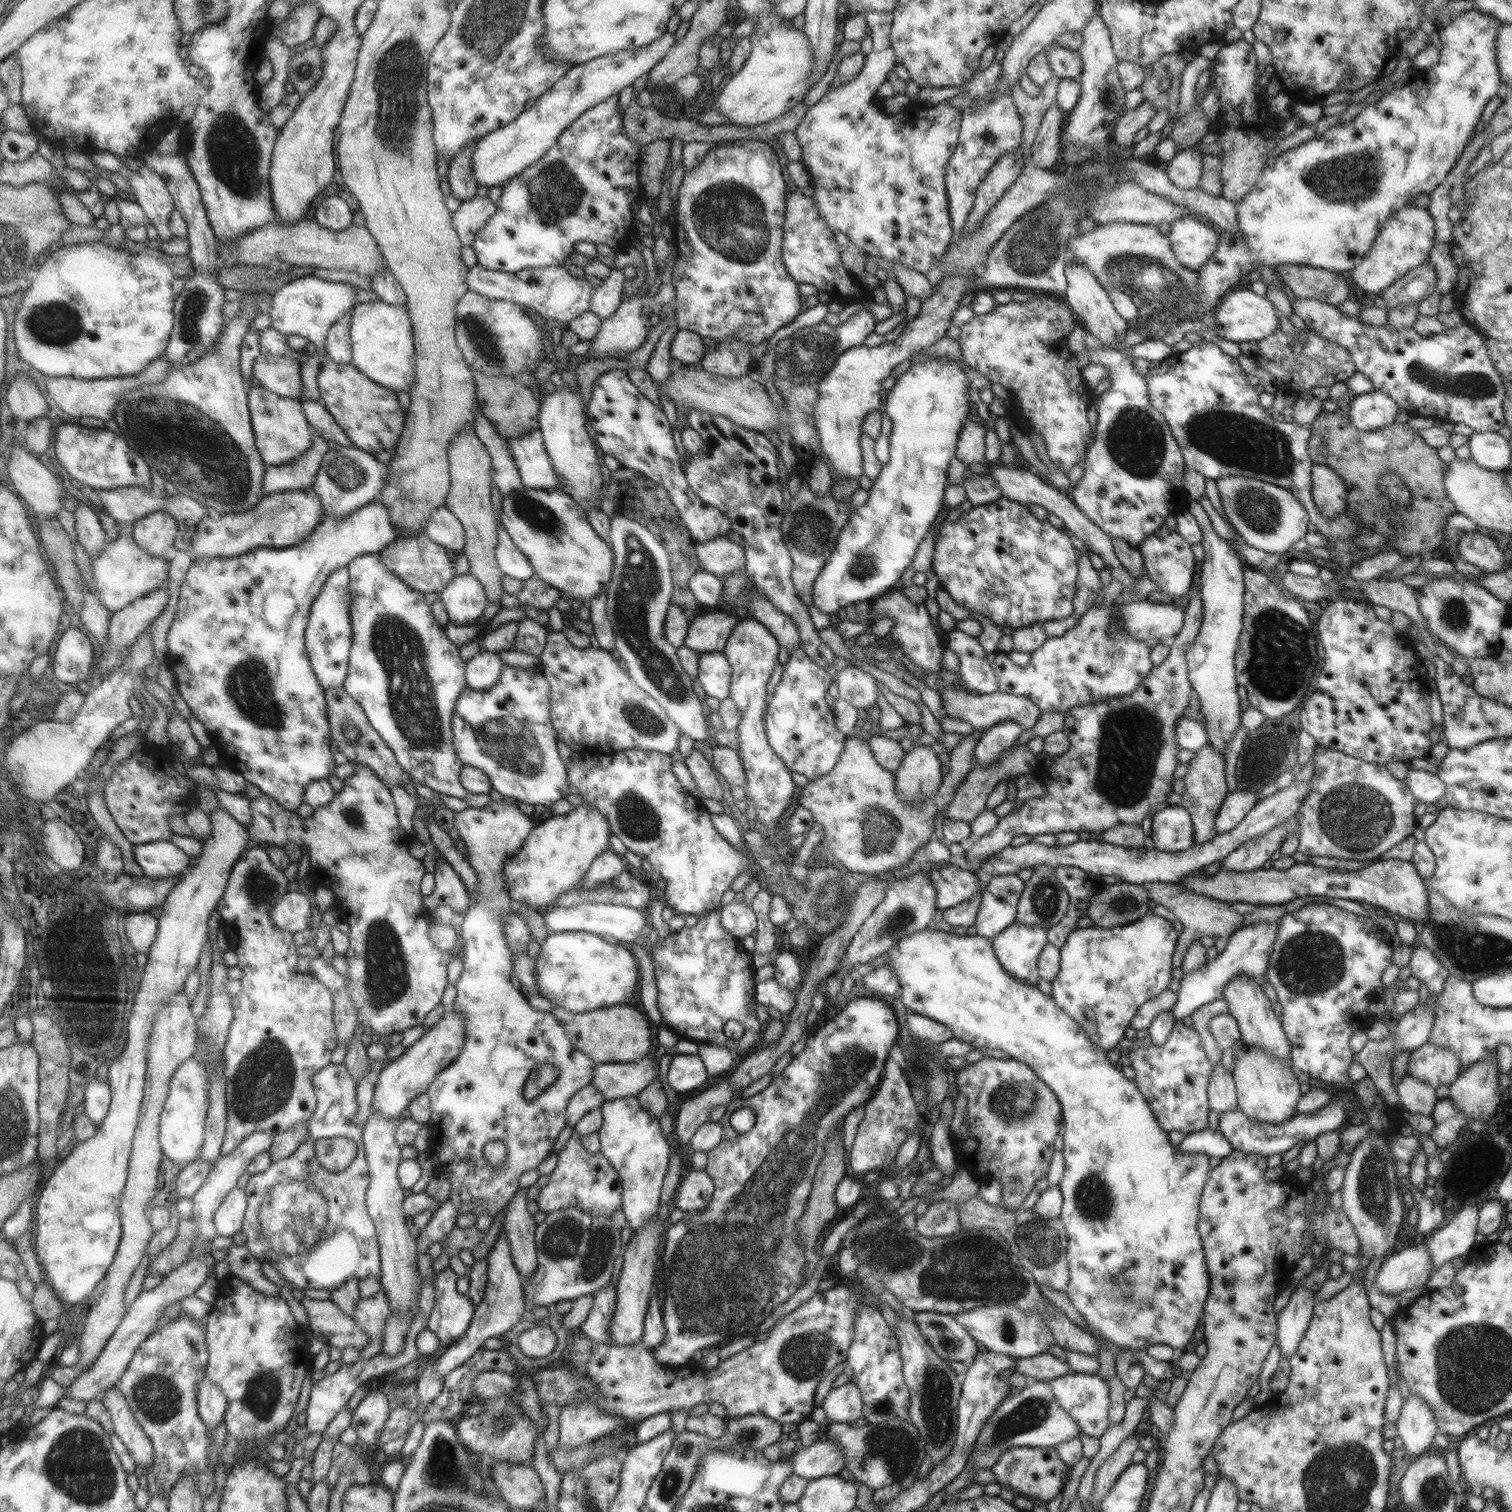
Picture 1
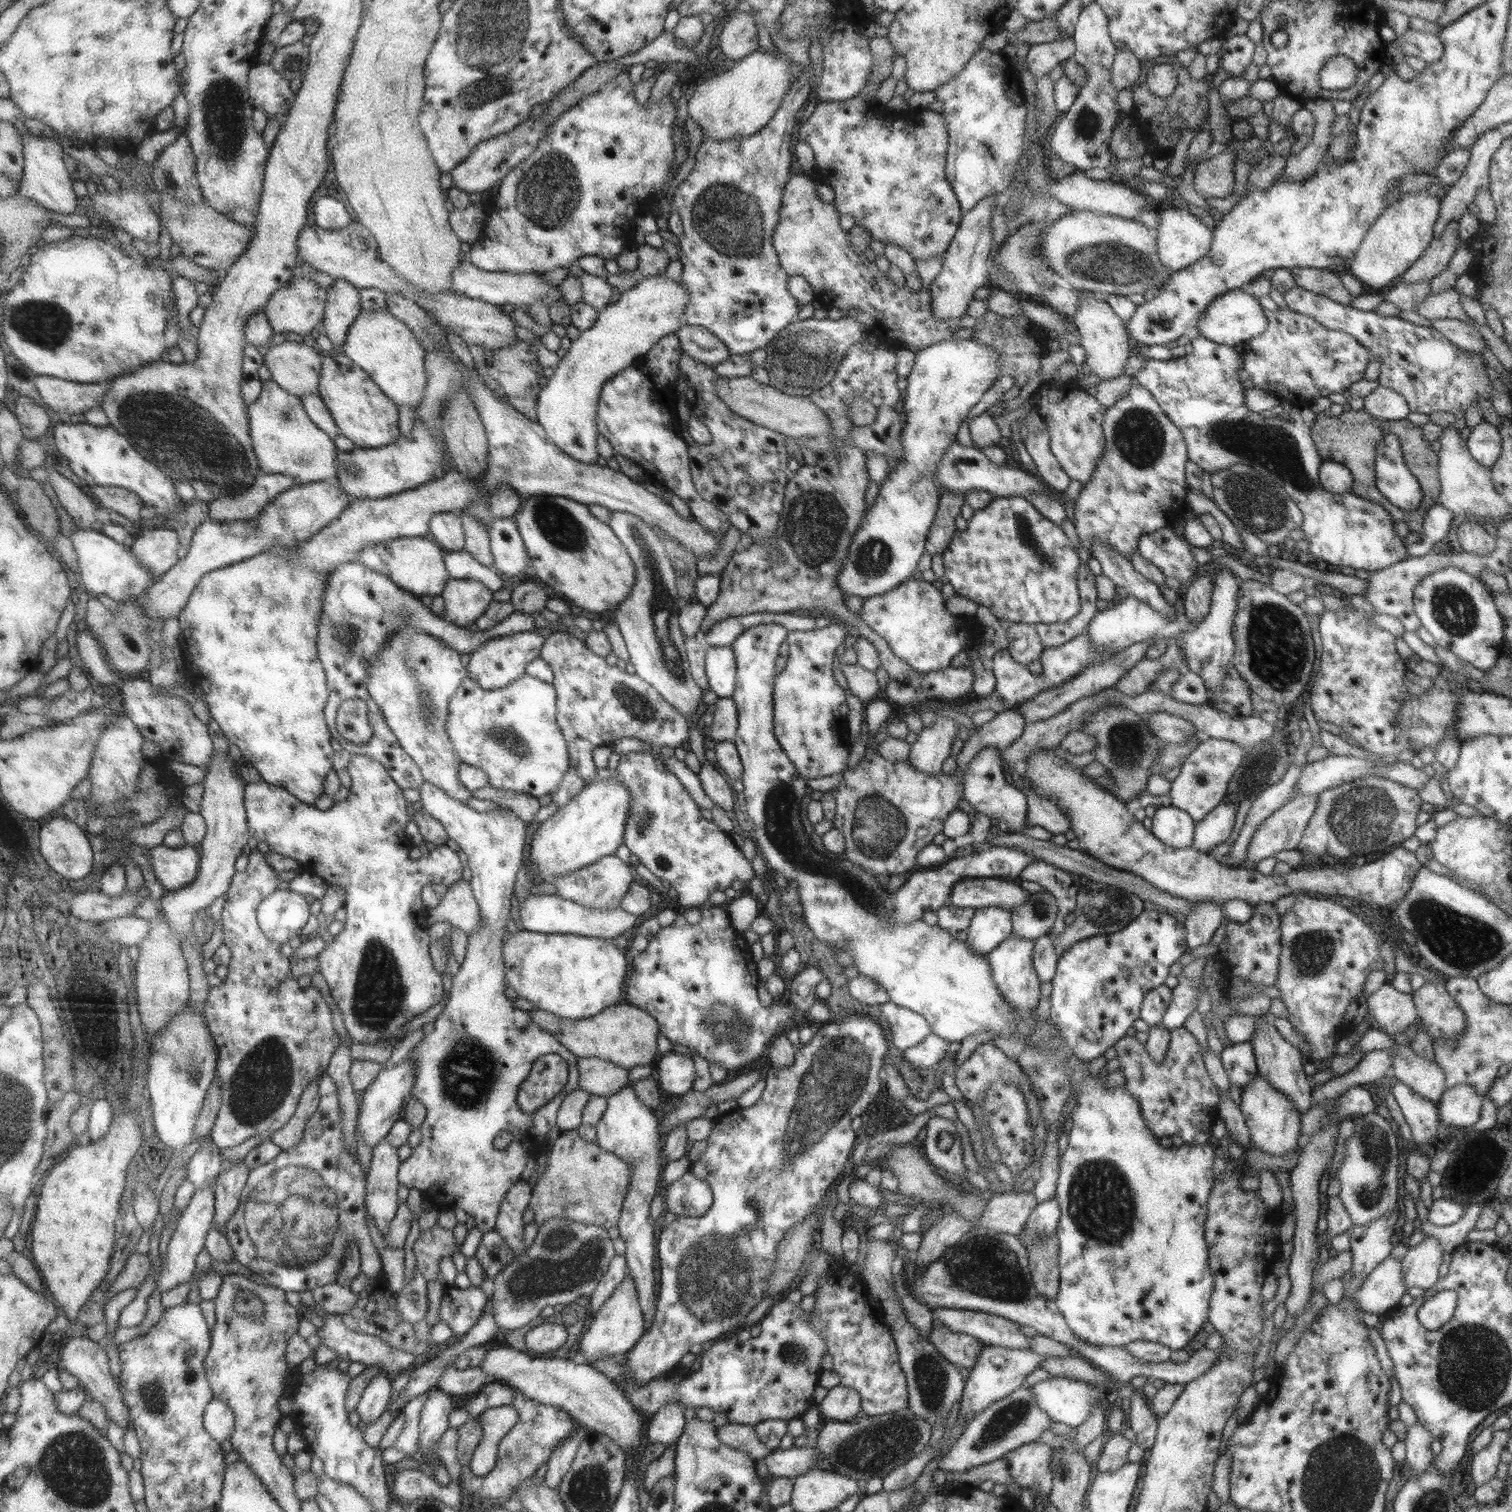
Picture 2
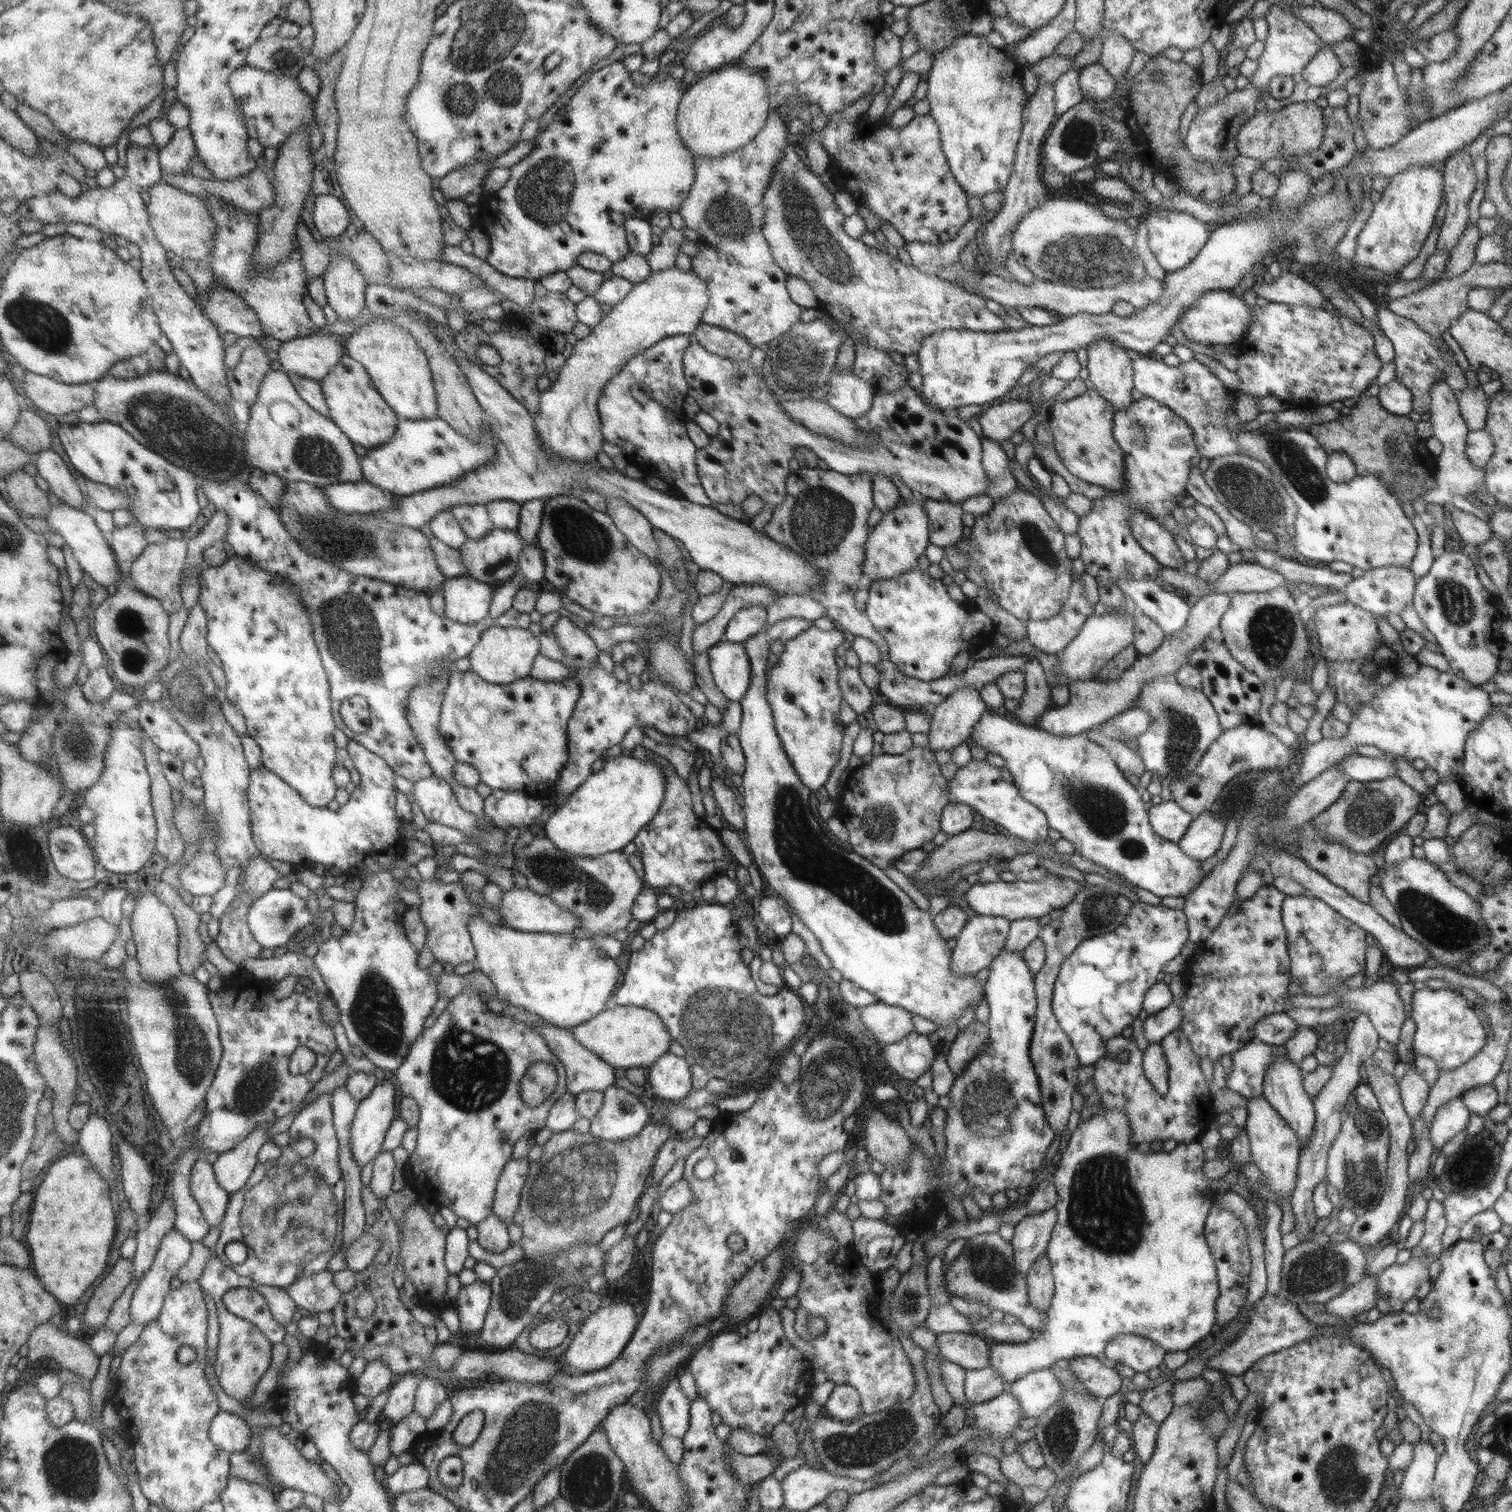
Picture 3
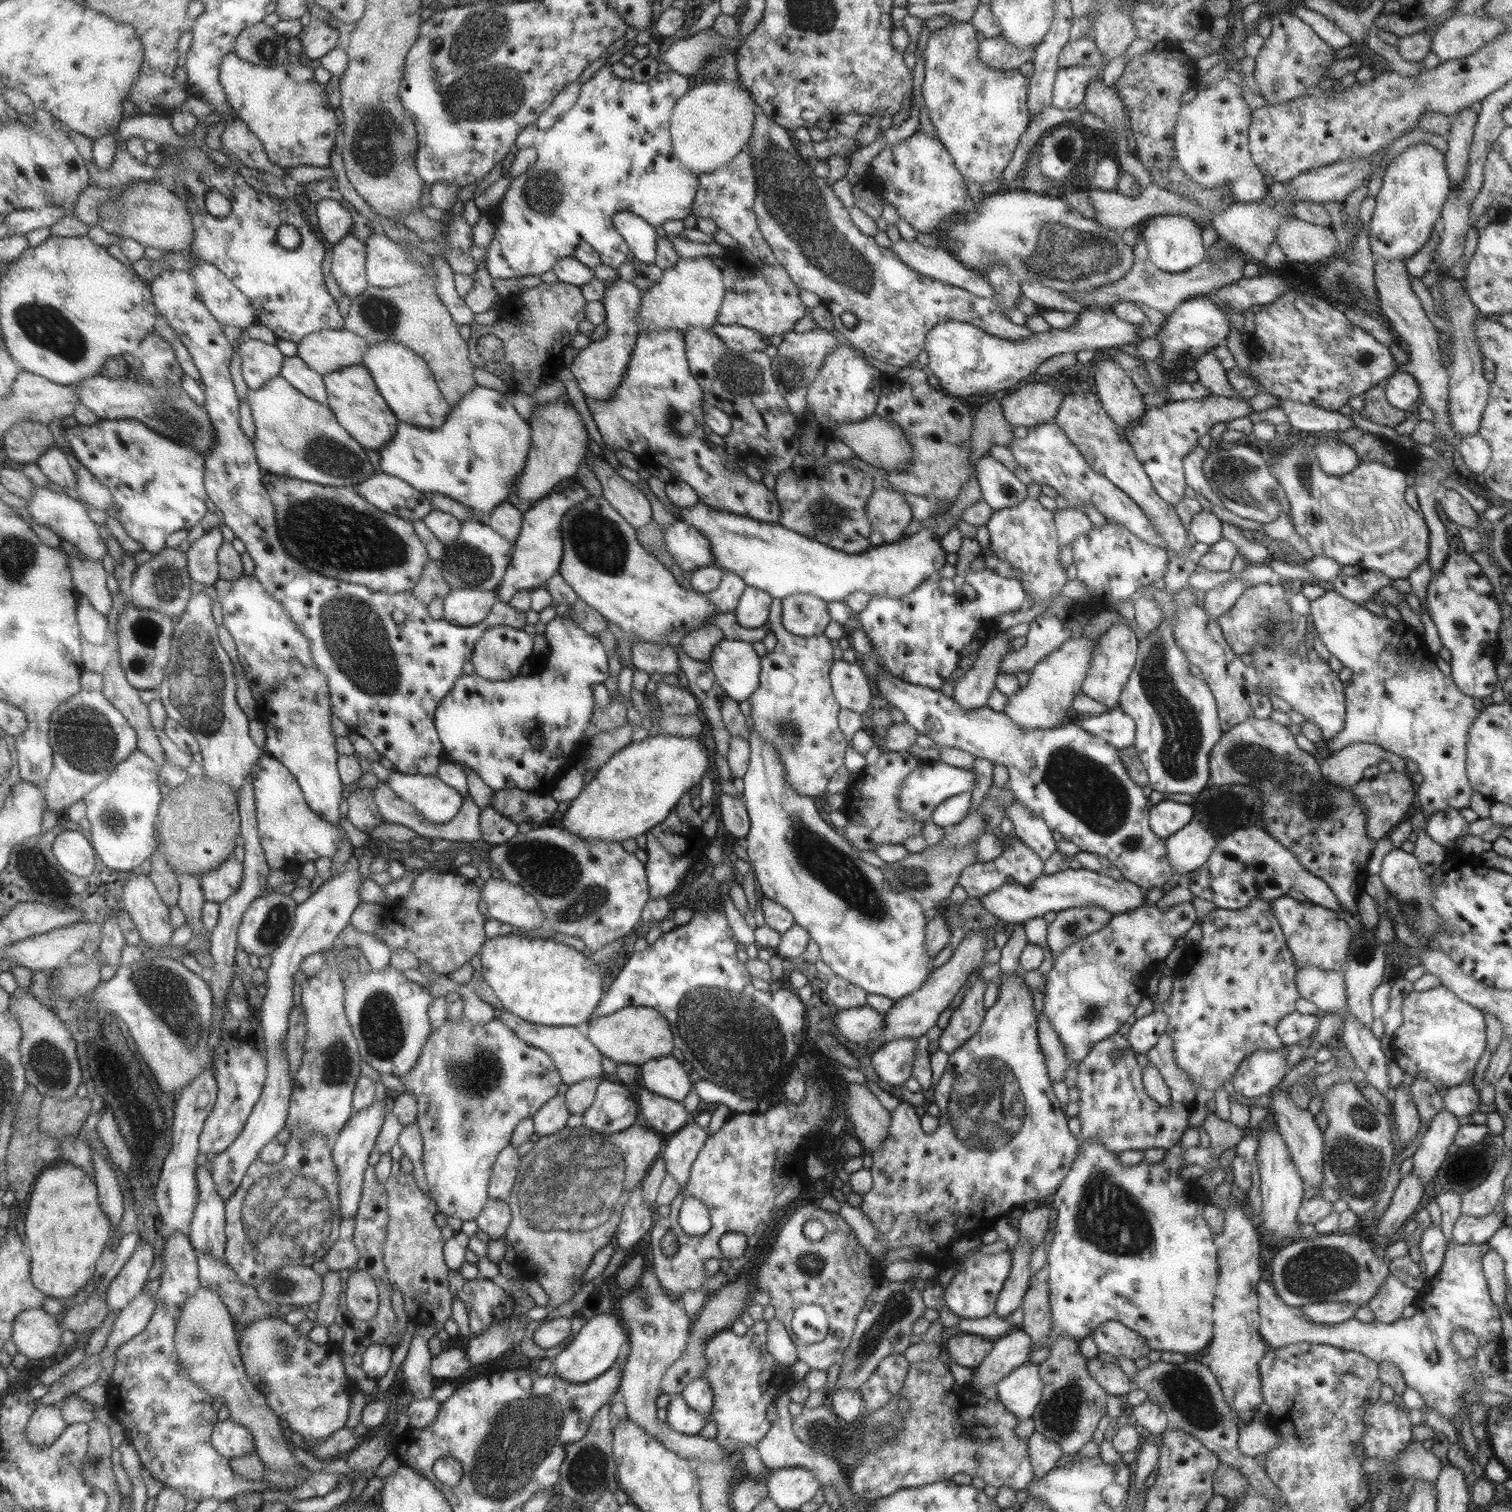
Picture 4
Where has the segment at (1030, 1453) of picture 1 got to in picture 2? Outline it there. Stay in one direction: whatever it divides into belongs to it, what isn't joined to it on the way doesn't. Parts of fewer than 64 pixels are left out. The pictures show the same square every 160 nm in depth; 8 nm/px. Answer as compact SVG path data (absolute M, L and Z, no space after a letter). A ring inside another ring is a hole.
M1038 1441L1022 1444L1004 1454L1009 1476L1019 1487L1034 1486L1038 1500L1047 1499L1052 1487L1052 1449Z

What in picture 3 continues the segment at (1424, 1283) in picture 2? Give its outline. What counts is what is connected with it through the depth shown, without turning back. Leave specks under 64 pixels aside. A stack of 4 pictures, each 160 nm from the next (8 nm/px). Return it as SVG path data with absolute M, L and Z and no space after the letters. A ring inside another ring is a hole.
M1410 1256L1403 1264L1392 1263L1377 1277L1375 1309L1383 1314L1402 1311L1402 1305L1412 1298L1419 1285L1430 1282L1423 1258Z

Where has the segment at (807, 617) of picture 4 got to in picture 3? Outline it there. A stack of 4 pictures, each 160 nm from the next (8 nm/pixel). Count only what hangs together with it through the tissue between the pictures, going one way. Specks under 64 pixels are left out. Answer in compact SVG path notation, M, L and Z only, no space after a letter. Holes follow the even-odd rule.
M786 618L785 620L778 620L767 628L756 632L751 638L748 638L742 645L744 646L745 654L749 661L750 675L749 684L747 690L744 690L743 696L738 700L741 705L741 720L739 730L736 732L742 753L744 754L744 771L741 775L742 787L743 787L743 813L744 813L744 829L745 829L745 846L747 846L749 856L752 863L757 865L757 870L763 880L763 887L765 893L783 898L788 906L795 911L795 914L800 918L801 923L815 936L815 939L819 942L823 952L829 957L832 962L832 968L838 970L842 974L842 978L851 981L854 985L859 986L863 990L871 992L877 1001L889 1006L901 1007L903 1010L909 1011L910 1013L917 1014L929 1022L933 1022L938 1028L940 1033L945 1029L945 1026L956 1020L963 1014L970 1004L974 1004L975 1007L979 1004L979 1001L984 998L984 987L979 985L975 975L958 975L950 969L952 951L947 948L946 940L943 940L939 936L939 932L935 930L932 922L932 916L928 911L921 911L895 883L893 883L885 874L883 870L871 865L871 862L865 860L865 858L853 853L847 852L841 845L834 841L833 838L827 833L825 827L820 825L819 822L812 816L809 808L809 793L810 791L803 786L800 781L799 775L795 772L791 761L783 750L779 736L777 736L776 730L774 729L774 720L772 717L772 710L770 709L769 703L766 699L766 686L767 686L767 673L769 664L767 663L767 656L769 656L769 644L773 640L780 640L784 643L786 640L793 638L796 634L802 633L809 627L809 623L803 618Z

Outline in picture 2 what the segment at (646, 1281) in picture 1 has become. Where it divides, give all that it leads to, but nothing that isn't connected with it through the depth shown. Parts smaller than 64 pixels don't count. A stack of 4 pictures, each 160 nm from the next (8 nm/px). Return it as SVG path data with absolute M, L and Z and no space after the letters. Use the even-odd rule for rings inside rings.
M629 1274L617 1284L611 1297L601 1305L601 1309L588 1318L590 1320L588 1330L585 1330L585 1334L578 1344L579 1353L585 1359L601 1359L607 1358L607 1356L621 1357L633 1349L633 1345L645 1333L646 1323L637 1302L635 1284Z

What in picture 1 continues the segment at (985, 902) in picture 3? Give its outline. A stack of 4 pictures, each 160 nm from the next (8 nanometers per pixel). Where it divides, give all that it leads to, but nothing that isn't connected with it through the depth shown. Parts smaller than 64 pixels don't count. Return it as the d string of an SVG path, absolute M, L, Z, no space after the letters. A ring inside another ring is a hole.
M943 863L939 868L927 872L932 889L936 892L934 905L939 911L966 901L984 889L986 877L973 874L949 863Z

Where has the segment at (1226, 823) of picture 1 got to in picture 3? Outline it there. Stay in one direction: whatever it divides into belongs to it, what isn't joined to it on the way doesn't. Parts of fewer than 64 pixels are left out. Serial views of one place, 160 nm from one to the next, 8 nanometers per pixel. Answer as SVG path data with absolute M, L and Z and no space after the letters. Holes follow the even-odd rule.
M1210 812L1200 813L1195 820L1191 820L1183 837L1177 841L1177 846L1189 858L1203 863L1217 852L1223 838L1224 826L1217 816Z

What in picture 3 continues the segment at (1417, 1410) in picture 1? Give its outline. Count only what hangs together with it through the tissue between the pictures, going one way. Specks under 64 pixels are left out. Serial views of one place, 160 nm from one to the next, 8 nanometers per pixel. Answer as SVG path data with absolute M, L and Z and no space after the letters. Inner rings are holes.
M1417 1441L1413 1444L1412 1457L1404 1468L1401 1484L1398 1486L1400 1497L1410 1501L1422 1501L1434 1497L1434 1472L1438 1454L1429 1442Z

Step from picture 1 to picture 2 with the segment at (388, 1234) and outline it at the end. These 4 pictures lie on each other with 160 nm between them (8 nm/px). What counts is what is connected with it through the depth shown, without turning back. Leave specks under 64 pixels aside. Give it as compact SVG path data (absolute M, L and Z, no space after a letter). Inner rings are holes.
M386 1137L378 1140L371 1149L371 1159L366 1175L364 1208L373 1219L379 1234L386 1234L394 1219L397 1203L397 1173L400 1165L397 1148L387 1142Z

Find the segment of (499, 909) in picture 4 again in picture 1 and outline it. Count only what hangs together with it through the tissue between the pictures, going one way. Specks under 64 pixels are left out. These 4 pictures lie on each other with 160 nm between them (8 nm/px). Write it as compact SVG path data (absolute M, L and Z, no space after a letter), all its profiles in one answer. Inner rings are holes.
M582 902L563 908L552 904L540 913L543 924L547 928L547 933L559 932L589 932L599 937L610 936L618 941L618 944L627 945L633 943L641 934L641 929L645 926L648 913L645 910L634 909L630 906L601 904L600 902Z

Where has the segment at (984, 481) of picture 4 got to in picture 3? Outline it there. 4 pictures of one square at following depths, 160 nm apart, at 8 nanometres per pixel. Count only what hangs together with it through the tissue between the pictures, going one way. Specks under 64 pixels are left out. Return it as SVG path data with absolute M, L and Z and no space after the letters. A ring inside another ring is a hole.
M981 437L981 466L990 483L984 492L991 500L1004 499L1019 488L1009 468L1009 459L1003 448L992 440Z

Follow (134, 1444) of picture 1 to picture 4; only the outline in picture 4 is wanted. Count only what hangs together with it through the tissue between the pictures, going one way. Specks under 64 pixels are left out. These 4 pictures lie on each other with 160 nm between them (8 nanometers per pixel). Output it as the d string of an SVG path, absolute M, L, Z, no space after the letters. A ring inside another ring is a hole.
M31 1309L21 1313L15 1321L13 1343L18 1353L28 1359L43 1360L43 1358L55 1358L65 1354L61 1337L63 1328L55 1315L47 1314L42 1309Z

